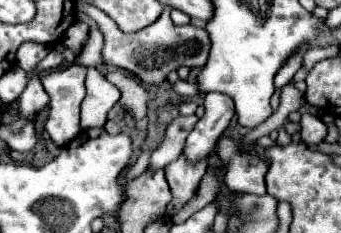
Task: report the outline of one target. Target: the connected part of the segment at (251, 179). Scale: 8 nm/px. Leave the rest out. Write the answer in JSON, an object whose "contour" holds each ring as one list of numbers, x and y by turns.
{"contour":[[219,140,217,154,221,160,227,162,227,170,223,176,223,186,233,194,259,194,263,196,265,190,265,174,267,164,251,154,241,152,241,148,231,140]]}

